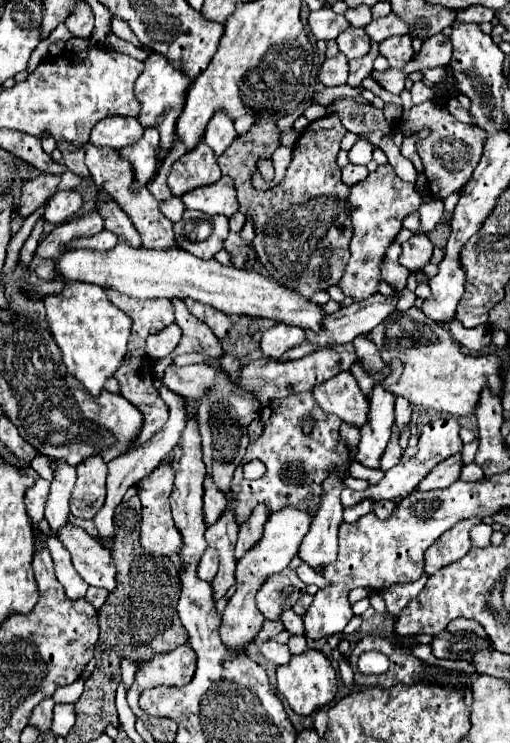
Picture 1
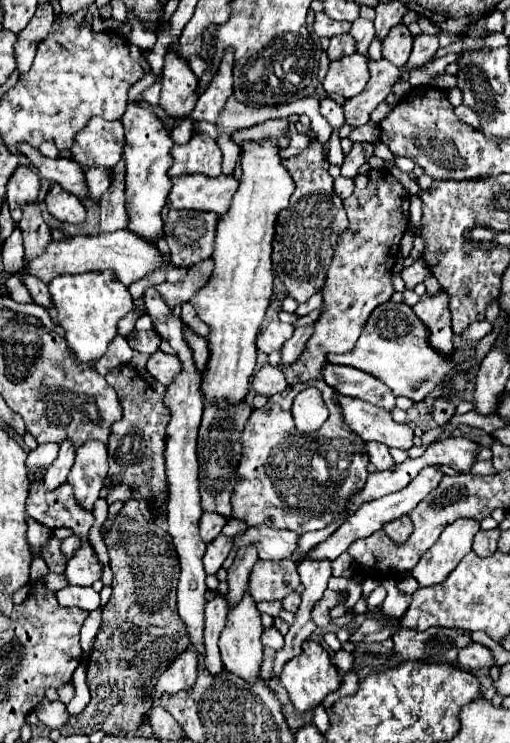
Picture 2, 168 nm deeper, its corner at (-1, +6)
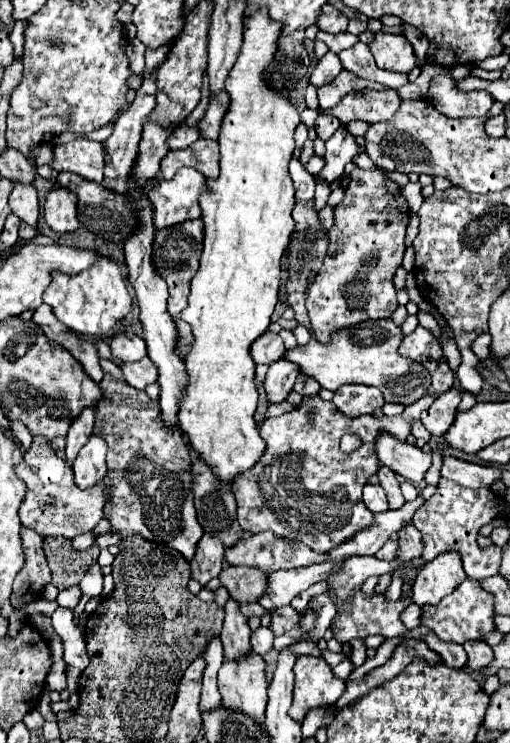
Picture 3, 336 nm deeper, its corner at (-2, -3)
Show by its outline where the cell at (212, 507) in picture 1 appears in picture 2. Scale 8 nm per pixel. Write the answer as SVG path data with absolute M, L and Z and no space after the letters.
M203 512L201 516L201 538L205 542L211 542L215 536L221 534L221 528L225 526L225 516L217 512Z

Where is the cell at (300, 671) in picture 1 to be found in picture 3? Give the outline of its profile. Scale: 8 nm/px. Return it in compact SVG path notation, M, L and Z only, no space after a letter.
M302 655L294 665L294 703L290 717L302 721L314 707L328 707L344 693L346 685L332 673L332 667L320 655Z

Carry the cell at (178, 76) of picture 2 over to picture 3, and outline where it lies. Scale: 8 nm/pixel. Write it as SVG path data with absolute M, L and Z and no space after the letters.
M148 121L142 129L142 141L138 143L138 157L132 165L130 177L134 179L152 179L160 173L160 161L170 151L166 145L172 129L164 129Z

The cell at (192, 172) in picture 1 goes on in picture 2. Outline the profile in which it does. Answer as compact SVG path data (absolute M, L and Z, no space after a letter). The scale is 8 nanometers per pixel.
M195 134L187 144L171 148L173 166L169 168L169 178L177 178L181 174L205 174L219 176L221 174L221 150L217 142L207 134Z

